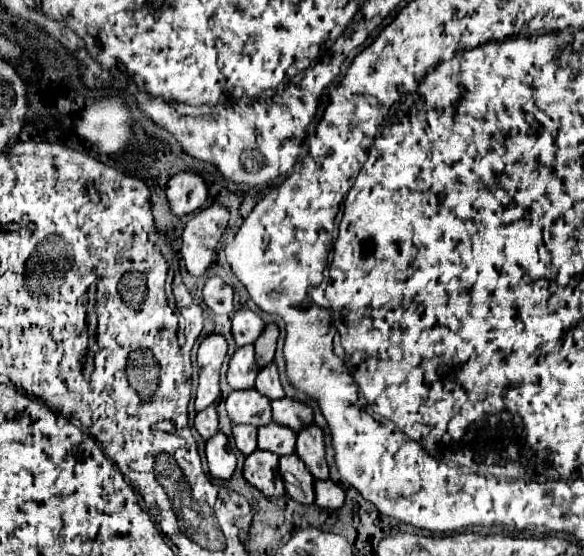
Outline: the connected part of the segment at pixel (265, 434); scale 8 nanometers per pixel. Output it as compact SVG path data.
M270 423L266 427L258 429L258 449L276 453L278 457L292 455L296 445L296 433L288 427Z

